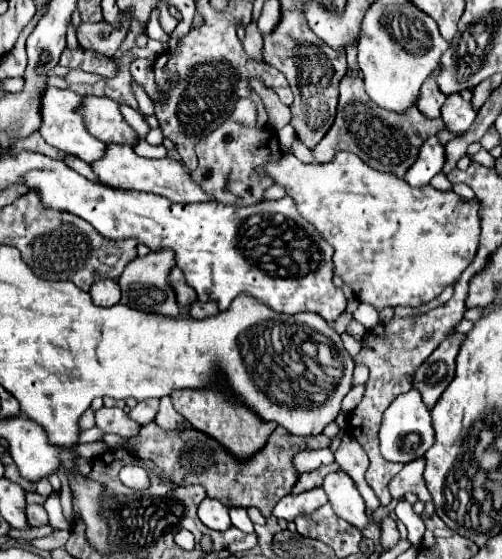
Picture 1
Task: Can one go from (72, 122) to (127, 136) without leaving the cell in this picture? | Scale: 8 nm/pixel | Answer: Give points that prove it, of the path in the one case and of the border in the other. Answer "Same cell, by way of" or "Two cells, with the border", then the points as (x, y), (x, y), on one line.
Two cells, with the border (83, 96), (83, 105), (80, 107), (79, 112), (85, 119), (88, 131), (94, 137), (100, 139), (100, 141), (104, 141), (107, 146)

